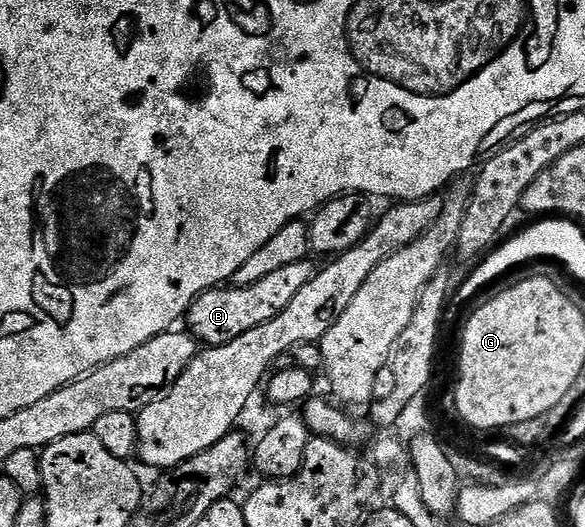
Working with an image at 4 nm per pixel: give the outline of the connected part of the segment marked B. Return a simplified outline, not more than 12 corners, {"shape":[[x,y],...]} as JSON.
{"shape":[[308,259],[249,287],[206,289],[186,328],[207,347],[277,319],[315,277]]}

